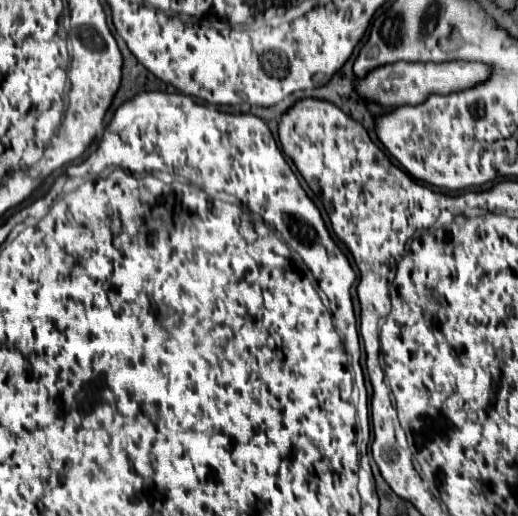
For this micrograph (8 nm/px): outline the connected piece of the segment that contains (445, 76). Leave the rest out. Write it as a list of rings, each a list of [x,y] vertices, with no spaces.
[[[454,60],[454,62],[442,62],[442,64],[424,64],[424,62],[396,62],[388,64],[382,68],[372,70],[364,80],[354,80],[356,92],[362,98],[376,100],[382,106],[398,108],[402,104],[422,104],[430,94],[452,94],[460,90],[468,90],[472,86],[478,86],[486,82],[490,74],[490,66],[482,62],[464,62],[464,60]]]

